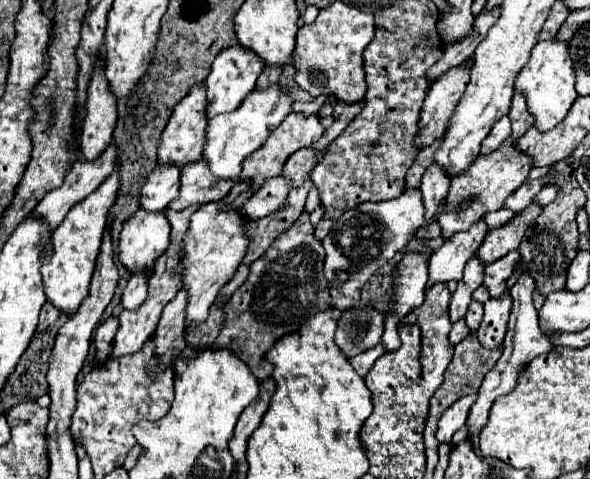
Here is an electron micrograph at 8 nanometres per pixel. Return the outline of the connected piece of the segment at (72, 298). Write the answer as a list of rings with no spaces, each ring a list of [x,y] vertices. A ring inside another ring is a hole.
[[[115,172],[95,190],[95,194],[75,204],[51,236],[55,252],[51,256],[51,262],[41,266],[41,276],[43,276],[43,290],[45,290],[47,300],[61,312],[75,314],[81,302],[89,296],[89,282],[93,278],[95,260],[99,254],[107,214],[117,198],[117,190],[119,190],[119,174]]]

